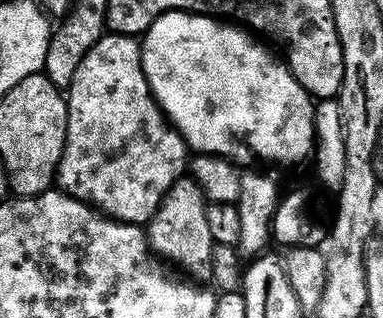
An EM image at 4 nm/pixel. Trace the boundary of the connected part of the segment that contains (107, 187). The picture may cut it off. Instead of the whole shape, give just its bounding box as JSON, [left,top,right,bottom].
[57,33,189,225]

